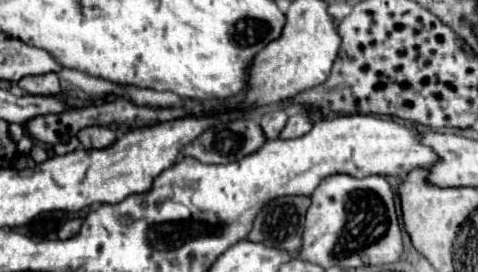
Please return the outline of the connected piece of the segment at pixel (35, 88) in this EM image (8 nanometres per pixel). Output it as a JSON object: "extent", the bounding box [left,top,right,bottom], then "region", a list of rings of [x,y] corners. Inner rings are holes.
{"extent":[21,73,61,95],"region":[[[45,73],[45,75],[33,75],[33,77],[23,77],[21,81],[21,89],[29,95],[59,95],[61,87],[59,87],[59,79],[55,73]]]}

